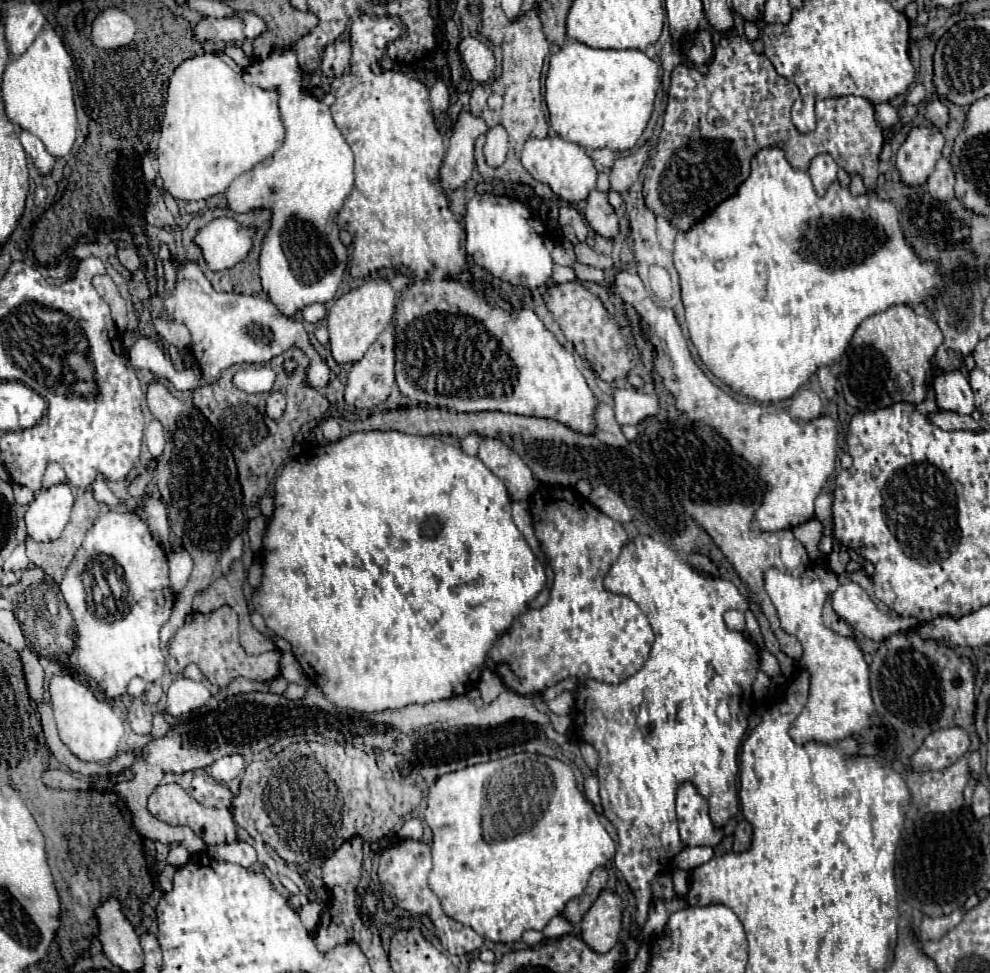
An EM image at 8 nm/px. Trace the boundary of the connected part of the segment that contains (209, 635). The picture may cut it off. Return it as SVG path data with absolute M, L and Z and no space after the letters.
M222 606L208 614L192 612L186 618L186 624L176 632L168 646L168 670L170 674L182 674L186 664L198 664L206 678L218 686L226 688L234 678L242 676L256 682L268 682L280 674L280 652L264 652L260 656L250 656L244 652L238 640L238 614L230 606Z

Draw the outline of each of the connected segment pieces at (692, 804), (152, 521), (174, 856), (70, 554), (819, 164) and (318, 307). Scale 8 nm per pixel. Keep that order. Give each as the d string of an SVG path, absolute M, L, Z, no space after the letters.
M682 782L676 792L676 814L680 838L684 846L716 846L724 834L731 835L737 825L735 819L730 820L727 830L714 830L710 816L708 816L708 800L698 792L692 782Z
M148 498L144 502L144 520L152 530L152 536L156 542L160 542L162 546L168 546L168 520L166 520L166 508L160 500L156 498Z
M176 844L176 846L172 846L166 862L172 864L172 866L176 866L176 868L180 868L180 866L184 866L188 862L188 858L190 858L190 852L186 848L182 848L180 844Z
M82 494L76 500L76 514L72 514L72 522L68 524L68 528L64 530L62 538L48 542L48 544L38 544L30 538L26 538L26 554L28 560L36 566L42 568L56 584L60 584L64 570L68 568L70 560L74 558L74 552L78 548L78 544L84 538L86 526L90 522L90 516L96 514L96 502L92 496L86 498L86 494Z
M818 154L812 162L810 162L810 168L808 168L808 174L814 182L814 188L816 192L822 196L822 192L836 180L836 162L830 154Z
M310 304L310 306L306 306L306 308L302 310L302 316L304 316L306 322L318 324L318 322L324 320L324 316L326 316L326 308L324 308L324 304Z

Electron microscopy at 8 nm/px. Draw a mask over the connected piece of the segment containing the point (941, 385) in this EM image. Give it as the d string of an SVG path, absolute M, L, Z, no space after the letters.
M960 372L940 374L934 380L934 392L940 410L948 410L956 414L972 414L974 394L968 380Z

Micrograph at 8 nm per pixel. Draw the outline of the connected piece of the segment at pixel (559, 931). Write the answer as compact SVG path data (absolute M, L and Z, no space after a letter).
M558 914L558 916L554 916L554 920L550 920L550 924L542 932L544 932L546 938L558 938L558 936L570 934L572 932L572 924L564 914Z

